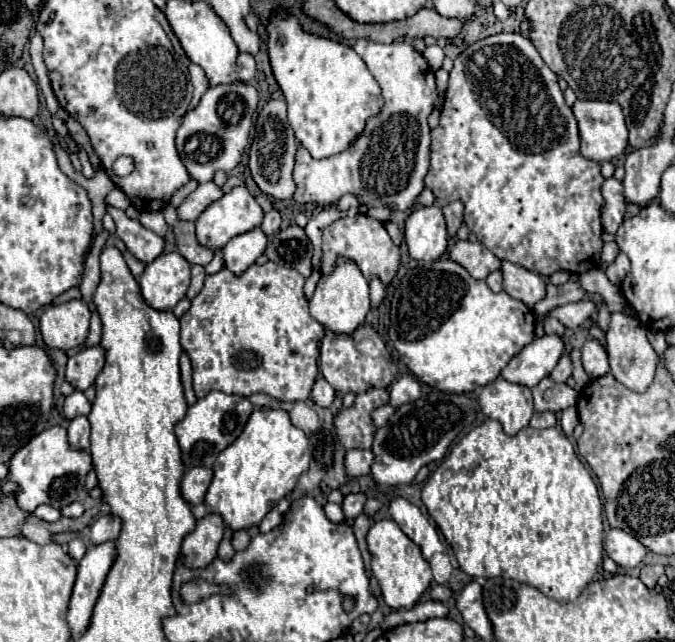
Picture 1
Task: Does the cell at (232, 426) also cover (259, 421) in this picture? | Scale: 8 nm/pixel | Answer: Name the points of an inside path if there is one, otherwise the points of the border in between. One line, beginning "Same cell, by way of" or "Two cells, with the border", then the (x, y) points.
Two cells, with the border (222, 452), (230, 445), (233, 445), (234, 441), (237, 441), (237, 438), (245, 429), (246, 423), (250, 420), (250, 415), (257, 408)

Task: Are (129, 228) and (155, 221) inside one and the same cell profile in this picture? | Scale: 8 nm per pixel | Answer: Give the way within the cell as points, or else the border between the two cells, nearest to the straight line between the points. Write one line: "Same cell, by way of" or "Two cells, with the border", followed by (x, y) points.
Two cells, with the border (138, 220), (144, 227), (146, 227), (146, 229), (151, 229), (152, 231), (154, 231), (154, 233), (166, 237)

